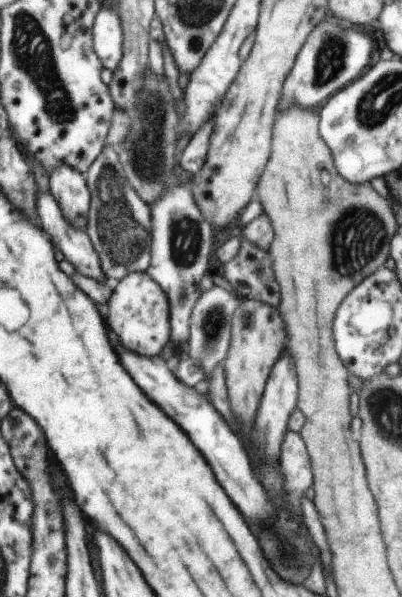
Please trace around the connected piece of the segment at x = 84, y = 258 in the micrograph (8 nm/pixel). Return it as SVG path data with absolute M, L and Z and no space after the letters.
M38 190L37 207L39 224L42 229L46 229L46 233L50 233L54 245L58 245L58 249L62 251L65 259L72 263L75 271L104 283L107 275L89 234L66 221L61 204L50 192Z

